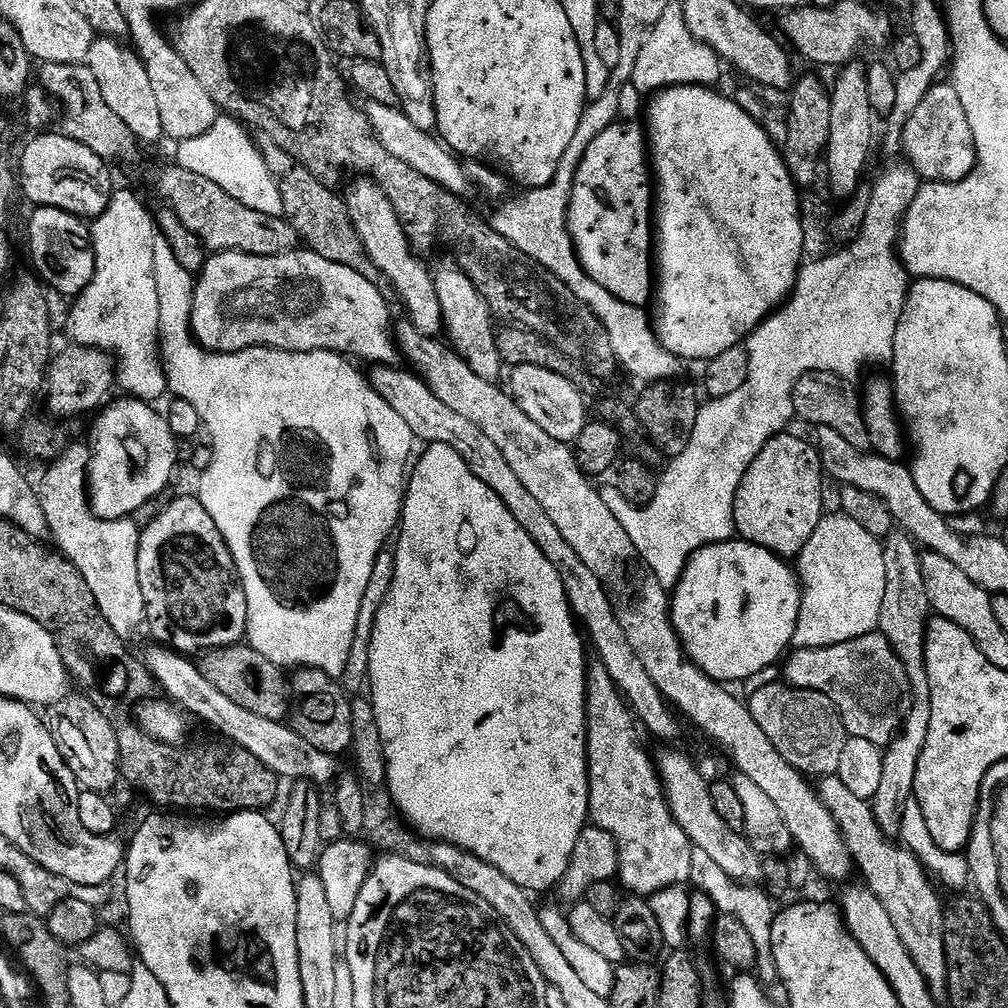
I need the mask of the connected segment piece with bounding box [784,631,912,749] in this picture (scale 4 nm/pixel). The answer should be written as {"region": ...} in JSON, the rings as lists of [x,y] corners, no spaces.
{"region":[[[879,631],[866,634],[862,638],[854,638],[850,642],[835,644],[829,648],[802,648],[793,651],[787,660],[788,665],[784,668],[785,674],[788,675],[785,676],[787,683],[793,688],[822,694],[830,702],[834,702],[849,736],[866,738],[866,742],[874,742],[874,746],[883,749],[888,748],[892,740],[897,737],[902,721],[912,709],[912,687],[898,654],[890,646],[888,639],[881,636]]]}

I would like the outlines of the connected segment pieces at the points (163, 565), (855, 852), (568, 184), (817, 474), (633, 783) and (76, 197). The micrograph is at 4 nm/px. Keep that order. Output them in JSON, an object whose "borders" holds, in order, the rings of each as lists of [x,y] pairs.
{"borders":[[[[195,495],[178,497],[148,525],[143,525],[138,550],[138,582],[142,582],[146,628],[152,631],[157,645],[170,648],[182,656],[196,658],[216,648],[231,648],[245,639],[248,607],[244,587],[236,575],[236,564],[232,561],[230,550],[218,526],[214,526],[214,518],[206,514],[206,506],[202,506]]],[[[839,776],[823,777],[818,791],[822,802],[838,822],[858,872],[868,879],[865,880],[866,886],[879,898],[882,906],[886,906],[886,914],[890,914],[898,930],[898,938],[902,938],[906,950],[924,975],[929,993],[937,998],[943,997],[948,991],[948,954],[944,941],[946,908],[940,905],[937,885],[930,879],[924,865],[907,848],[884,836],[872,813],[871,803],[857,798]]],[[[624,44],[622,55],[618,57],[618,66],[610,69],[608,77],[608,88],[597,100],[591,101],[585,107],[582,118],[578,122],[578,134],[574,134],[574,138],[570,142],[566,154],[562,154],[562,162],[558,162],[558,174],[550,183],[541,188],[534,188],[525,191],[524,196],[516,196],[513,200],[505,199],[500,209],[493,216],[490,216],[492,229],[502,238],[506,238],[506,242],[510,242],[515,246],[522,255],[528,257],[533,264],[539,266],[547,275],[555,276],[561,280],[568,288],[569,293],[579,303],[586,305],[591,312],[602,322],[602,326],[606,326],[606,334],[610,338],[610,346],[614,346],[614,354],[616,355],[617,365],[621,369],[624,368],[636,380],[641,380],[641,385],[658,384],[661,382],[676,382],[681,379],[680,367],[682,361],[680,357],[674,355],[670,350],[666,350],[666,346],[660,341],[656,335],[653,324],[653,317],[638,306],[630,306],[626,302],[622,302],[618,298],[614,298],[614,294],[610,294],[610,290],[606,290],[602,286],[598,286],[598,282],[594,282],[594,278],[590,278],[590,274],[580,265],[580,258],[576,254],[576,245],[572,242],[572,235],[568,233],[568,203],[572,201],[572,187],[574,186],[574,178],[578,166],[582,162],[582,158],[586,154],[586,150],[590,146],[590,142],[594,142],[594,138],[598,138],[598,134],[602,134],[602,130],[606,130],[611,124],[617,123],[620,112],[620,96],[615,92],[615,88],[624,88],[633,83],[636,75],[636,69],[632,67],[632,60],[638,62],[638,54],[642,48],[636,48],[636,44]]],[[[781,434],[774,437],[754,458],[748,472],[742,478],[740,488],[736,491],[736,501],[732,511],[732,523],[739,539],[749,540],[752,544],[762,546],[781,558],[799,557],[800,551],[810,542],[818,522],[824,519],[824,480],[819,451],[811,443],[799,440],[796,436]]],[[[601,662],[588,665],[588,815],[591,823],[608,831],[616,840],[619,852],[618,880],[623,891],[649,898],[667,888],[679,888],[691,881],[694,845],[672,816],[657,765],[640,745],[638,721],[627,700],[618,690],[610,670]]],[[[42,132],[32,139],[22,152],[18,164],[18,184],[33,207],[62,209],[83,220],[93,220],[109,208],[114,191],[111,168],[89,147],[65,135],[63,132]]]]}

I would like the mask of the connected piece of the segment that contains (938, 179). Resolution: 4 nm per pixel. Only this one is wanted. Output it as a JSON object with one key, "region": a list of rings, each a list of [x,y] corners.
{"region":[[[951,83],[933,84],[918,110],[910,114],[904,127],[902,152],[924,182],[953,184],[965,180],[976,167],[976,143],[974,134],[970,134],[970,118],[966,118],[966,110],[962,110],[962,101]]]}

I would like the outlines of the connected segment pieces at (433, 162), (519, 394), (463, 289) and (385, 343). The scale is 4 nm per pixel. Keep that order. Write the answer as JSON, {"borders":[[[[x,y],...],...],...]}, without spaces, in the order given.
{"borders":[[[[369,103],[367,107],[366,115],[372,123],[372,133],[386,150],[390,150],[394,158],[398,158],[398,162],[406,162],[406,166],[418,170],[418,174],[430,178],[438,187],[453,192],[455,196],[465,195],[464,191],[470,185],[469,173],[466,168],[464,172],[460,165],[463,163],[432,132],[418,130],[418,126],[414,126],[414,122],[410,122],[410,118],[406,118],[406,114],[399,107],[391,108],[373,103]]],[[[518,366],[512,368],[510,374],[510,394],[518,402],[518,406],[522,406],[522,410],[526,410],[526,414],[530,414],[530,418],[534,418],[534,422],[538,422],[538,426],[542,426],[546,434],[550,434],[550,438],[566,445],[578,440],[584,425],[590,420],[584,409],[586,397],[580,389],[562,378],[562,374],[554,374],[554,370],[542,370],[542,366]]],[[[447,254],[434,264],[434,279],[438,302],[442,306],[442,318],[446,329],[447,343],[452,351],[458,353],[470,366],[478,378],[484,378],[493,382],[499,381],[502,361],[498,354],[498,342],[496,341],[497,329],[492,328],[494,317],[489,311],[484,300],[478,294],[476,287],[470,282],[470,278],[461,270],[460,263],[455,255]]],[[[297,250],[277,256],[217,252],[205,259],[195,286],[192,335],[208,352],[273,348],[283,352],[335,352],[357,361],[369,360],[372,366],[397,363],[398,345],[390,324],[388,328],[388,304],[376,289],[377,281],[366,279],[350,266],[330,262],[314,251]]]]}

